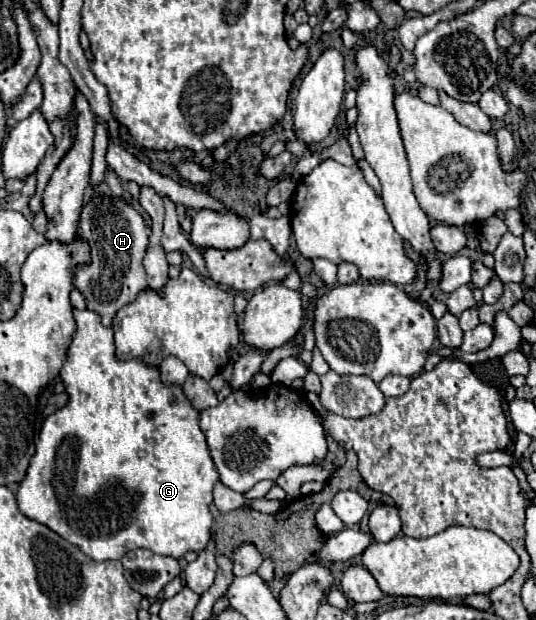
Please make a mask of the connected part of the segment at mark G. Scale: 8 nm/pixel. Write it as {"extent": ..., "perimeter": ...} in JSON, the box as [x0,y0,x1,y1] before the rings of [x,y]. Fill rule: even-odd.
{"extent":[17,309,219,561],"perimeter":[[[73,309],[73,319],[77,325],[77,331],[73,335],[73,341],[67,349],[67,361],[61,367],[61,379],[69,393],[69,403],[45,419],[41,433],[37,437],[37,451],[31,459],[31,465],[27,469],[25,479],[19,483],[17,489],[17,505],[23,515],[29,519],[47,525],[51,531],[67,539],[69,543],[77,545],[85,555],[89,555],[95,561],[119,561],[127,551],[133,549],[149,549],[157,555],[169,555],[173,559],[181,559],[187,551],[203,551],[211,537],[211,525],[213,517],[209,513],[209,505],[213,503],[213,487],[219,481],[219,473],[215,469],[213,459],[209,457],[209,449],[205,443],[205,435],[201,433],[197,425],[197,409],[189,405],[185,393],[177,385],[165,385],[159,377],[159,369],[153,369],[145,365],[143,361],[117,361],[115,359],[115,345],[113,345],[113,329],[101,325],[101,317],[95,311],[89,309]]]}

